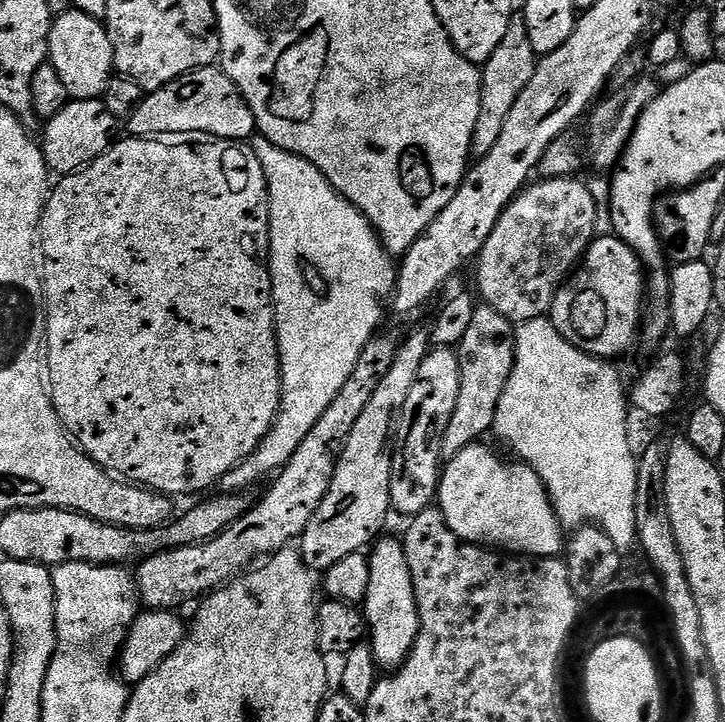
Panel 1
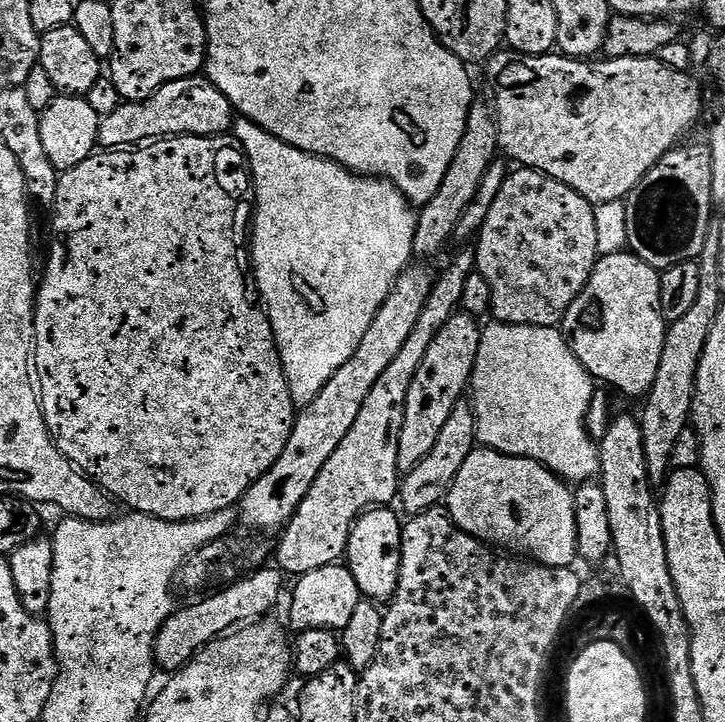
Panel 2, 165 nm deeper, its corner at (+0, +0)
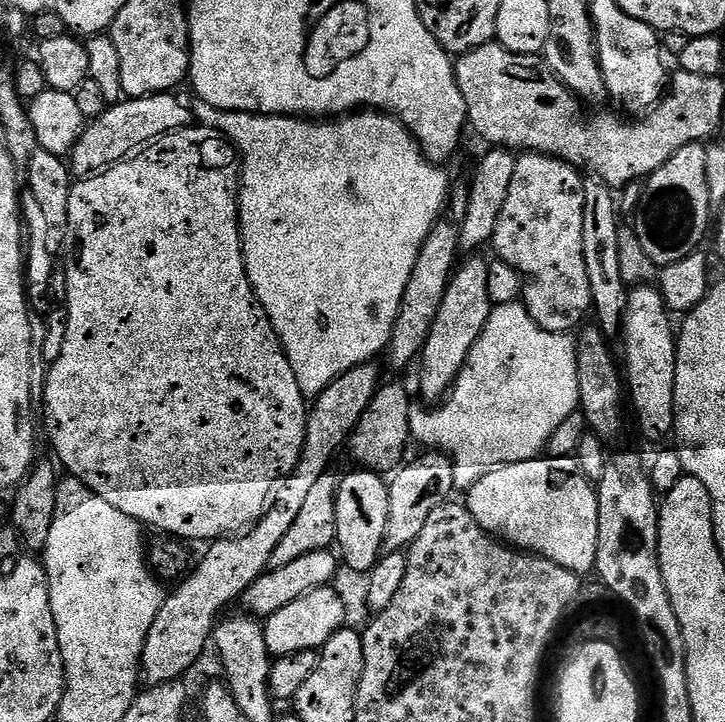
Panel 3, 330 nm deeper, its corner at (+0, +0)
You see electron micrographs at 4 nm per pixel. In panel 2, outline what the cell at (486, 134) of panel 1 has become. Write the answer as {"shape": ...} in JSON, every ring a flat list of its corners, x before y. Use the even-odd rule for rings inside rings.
{"shape":[[495,115,469,116,462,142,458,142,458,150,454,150,454,162,450,162,450,170,446,170,446,178,442,178,438,194,434,194,430,202,422,205,416,217,412,250,417,257,438,255,447,246,448,239,456,236,462,214,466,214,470,202,474,202,482,186,482,178,486,178,486,170,490,170,490,166,497,163,499,147,500,132,496,128]]}

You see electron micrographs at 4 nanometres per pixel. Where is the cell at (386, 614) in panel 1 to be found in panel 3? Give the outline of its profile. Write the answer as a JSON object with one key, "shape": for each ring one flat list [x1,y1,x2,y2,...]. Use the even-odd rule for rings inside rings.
{"shape":[[355,470,339,481,336,490,336,544,342,564,352,572,367,574,382,555,386,522,390,518,388,484,383,475]]}

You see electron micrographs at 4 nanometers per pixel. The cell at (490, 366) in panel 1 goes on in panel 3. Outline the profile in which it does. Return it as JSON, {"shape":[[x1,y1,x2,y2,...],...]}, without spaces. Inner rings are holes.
{"shape":[[428,454,425,460,420,460,417,464,405,463,391,477,393,480,388,484,390,518,386,522,383,546,385,553,404,552,411,548,418,534,422,534,430,514,434,514,434,510,438,510,438,506,445,503,451,497,448,495,454,492,451,461,444,456,437,456,438,458,434,456,437,455]]}

